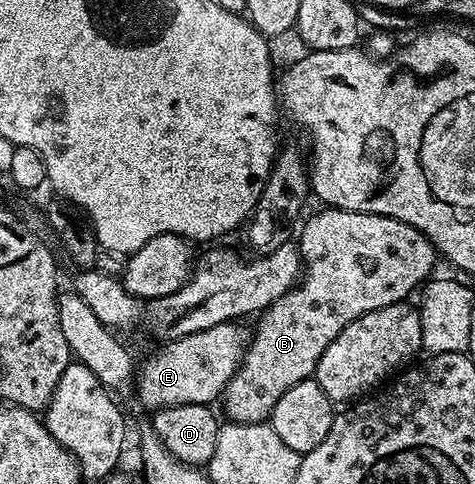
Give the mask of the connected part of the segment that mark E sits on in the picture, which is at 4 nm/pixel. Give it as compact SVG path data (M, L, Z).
M227 321L226 323L218 323L218 327L206 327L206 331L194 331L194 335L186 335L182 339L177 341L169 341L167 343L161 344L160 350L157 353L152 353L144 361L144 366L139 366L138 372L134 377L134 386L136 385L136 397L141 401L142 404L148 408L148 411L155 411L158 409L165 409L167 405L207 405L211 406L213 404L212 400L219 398L223 394L224 388L230 383L230 379L234 375L234 371L240 366L240 360L244 358L244 351L246 348L246 333L244 337L243 324L233 323Z

